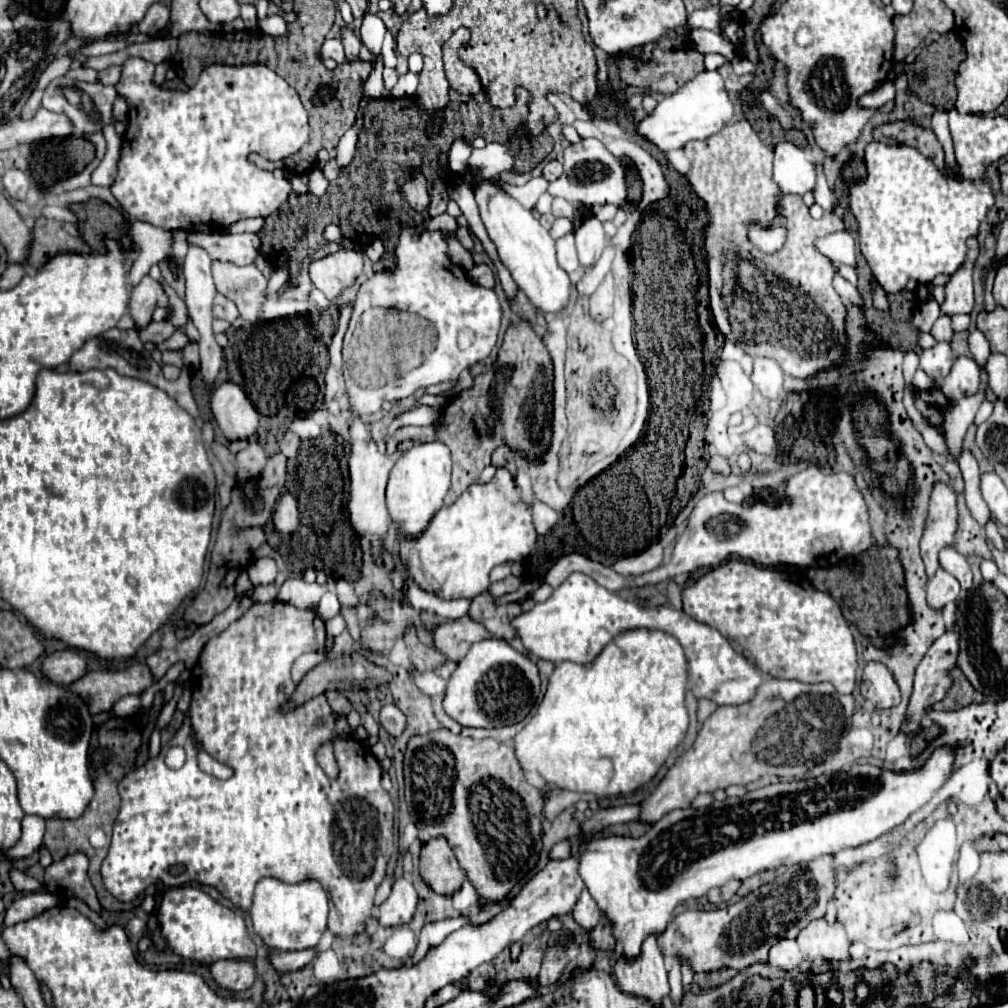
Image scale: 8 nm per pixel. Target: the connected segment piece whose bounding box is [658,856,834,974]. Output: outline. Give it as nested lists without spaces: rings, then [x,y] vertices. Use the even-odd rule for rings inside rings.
[[[820,856],[808,864],[790,868],[784,876],[778,876],[770,884],[762,884],[758,890],[750,892],[750,896],[740,898],[736,904],[726,906],[722,910],[712,910],[712,912],[700,912],[700,910],[686,910],[678,914],[668,928],[658,936],[658,948],[664,956],[674,956],[674,958],[684,958],[690,962],[692,972],[718,972],[724,968],[734,968],[734,970],[744,970],[756,962],[768,962],[768,950],[778,942],[778,938],[796,938],[800,934],[800,928],[806,928],[814,918],[822,918],[826,914],[826,904],[828,904],[828,888],[830,888],[830,898],[834,894],[832,886],[832,868],[830,868],[832,856]]]

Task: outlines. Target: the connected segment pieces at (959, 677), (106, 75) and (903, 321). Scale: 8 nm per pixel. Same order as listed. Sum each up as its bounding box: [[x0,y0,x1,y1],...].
[[934,668,986,710],[98,66,120,86],[858,268,922,354]]

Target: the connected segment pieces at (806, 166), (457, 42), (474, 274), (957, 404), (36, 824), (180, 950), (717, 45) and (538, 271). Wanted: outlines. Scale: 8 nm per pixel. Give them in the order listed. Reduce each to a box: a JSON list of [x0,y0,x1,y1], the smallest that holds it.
[[773,142,816,196],[443,27,482,96],[466,262,494,288],[944,366,988,456],[4,816,44,860],[158,886,256,966],[690,28,734,60],[474,180,570,314]]

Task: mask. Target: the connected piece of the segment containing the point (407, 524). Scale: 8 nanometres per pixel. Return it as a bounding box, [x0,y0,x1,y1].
[386,442,450,538]

